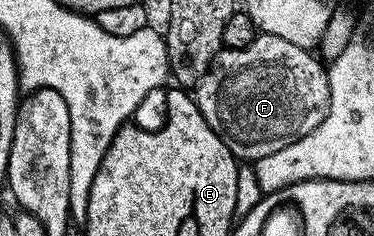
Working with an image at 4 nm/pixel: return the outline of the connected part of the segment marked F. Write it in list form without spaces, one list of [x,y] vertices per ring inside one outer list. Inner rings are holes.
[[[260,32],[245,47],[220,49],[205,75],[193,86],[193,96],[205,123],[209,123],[231,154],[240,162],[254,163],[265,155],[273,155],[273,151],[281,151],[281,147],[289,147],[289,143],[309,135],[321,123],[329,103],[329,79],[324,62],[312,50]]]

